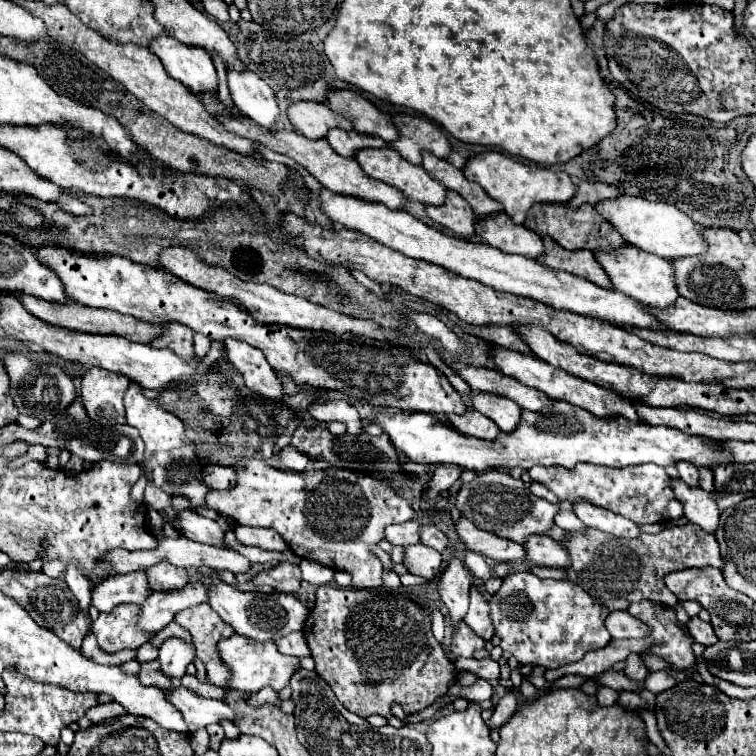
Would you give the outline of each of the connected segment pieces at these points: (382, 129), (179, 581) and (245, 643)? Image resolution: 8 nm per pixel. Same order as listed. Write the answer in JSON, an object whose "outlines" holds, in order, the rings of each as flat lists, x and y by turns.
{"outlines":[[[334,91,328,95,328,103,330,109,346,117,358,133,378,135,386,143,394,143,400,137,394,123,382,111,378,111,378,107,372,101,368,101,360,93]],[[160,561,158,565,152,565,148,569,142,569,148,577,148,585,152,591,176,591,188,585,188,573,186,569,172,567,168,561]],[[232,635,228,639,222,639,218,643,218,655,220,655,222,663,226,665,226,669,230,671,228,687,238,689,238,691,248,689,242,693,254,693,262,687,272,687,274,691,280,691,282,687,288,685,290,675,300,667,296,657,282,655,272,641,258,643,258,641,252,641,248,637,242,637,242,635]]]}

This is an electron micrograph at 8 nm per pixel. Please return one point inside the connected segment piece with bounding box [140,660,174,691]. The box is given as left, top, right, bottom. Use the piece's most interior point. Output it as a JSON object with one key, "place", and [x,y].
{"place":[150,675]}

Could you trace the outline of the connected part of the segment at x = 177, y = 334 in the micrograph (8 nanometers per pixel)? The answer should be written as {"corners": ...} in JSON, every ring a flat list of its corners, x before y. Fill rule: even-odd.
{"corners":[[164,323,162,325,162,333,150,345,156,345,158,349,170,347,180,357,184,357,188,361,192,357,192,353,194,353,192,335,194,335,192,329,188,329,188,327,180,325,180,323]]}

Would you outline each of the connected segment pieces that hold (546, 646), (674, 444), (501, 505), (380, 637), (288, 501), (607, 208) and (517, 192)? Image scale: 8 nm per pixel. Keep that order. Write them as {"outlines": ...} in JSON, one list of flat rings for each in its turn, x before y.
{"outlines":[[[512,573,504,577,502,587,488,597,488,609,492,617,492,625,496,635,500,637,500,647,506,657,516,657,520,665,558,669,564,663,580,661,588,651,602,649,610,643,610,633,604,627,604,619,608,609,594,597,590,597,584,589,580,589,572,581,554,581,554,579,538,579,532,573]],[[556,403,552,407,546,407,540,413,532,411,522,411,520,427,514,433,500,433,496,441,484,441,476,437,462,435,446,425,442,425,434,415,430,413,378,413,376,423,382,427,382,431,390,437,392,445,406,453,410,461,416,463,454,463,464,469,474,469,474,471,486,471,486,469,510,469,510,467,524,467,530,469,534,465,562,465,572,469,576,463,586,461,594,465,604,465,604,467,628,467,628,465,642,465,642,463,654,463,654,465,676,465,678,461,688,461,696,467,706,467,714,469,716,465,734,465,732,453,724,449,720,441,712,441,708,437,698,437,698,435,688,435,682,433,680,429,670,429,670,427,654,427,648,423,632,423,624,417,610,417,610,419,598,419,586,409,572,407,570,403]],[[502,471,480,473,476,479,462,485,460,493,456,495,456,507,462,517,468,517,478,525,478,529,516,543,524,543,530,535,546,535,554,527,554,515,560,511,558,505,552,505,550,501,532,495,530,491,524,493,524,483,510,481,508,473]],[[332,585,316,589,316,605,304,623,304,637,316,661,316,673,328,681,338,701,360,717,392,717,392,705,398,703,404,713,420,713,448,691,454,681,454,663,446,657,430,629,430,615,406,595,388,591,350,591]],[[242,459,234,465,236,469,236,489,230,489,230,491,210,491,208,497,206,497,206,503,212,511,220,513,220,515,226,515,226,517,232,517,238,525,248,525,248,527,270,527,274,531,278,531,284,541,288,543,288,547,302,559,308,559,308,561,316,561,316,563,322,563,334,571,346,571,350,577,352,577,352,589,372,589,372,587,384,587,384,567,380,563,380,559,372,553,372,547,376,547,382,539,384,539,384,529,392,523,406,523,406,521,412,521,414,519,414,509,410,507,410,503,406,499,402,499,400,495,392,493,390,489,386,489,386,485,382,481,378,481,376,477,364,473,364,471,350,471,350,469,338,469,338,467,328,467,328,469,322,469,322,471,302,471,302,473,296,473,296,471,282,471,282,469,276,469,272,465,268,465,266,461,262,459]],[[620,195,616,199,600,201,596,209,612,221,612,225,620,231,624,241,628,241,634,247,640,247,648,253,654,253,664,259,680,259,680,257,692,257,706,253,706,241,702,235,702,229,676,205,664,203,664,201,648,201,642,197,632,197,632,195]],[[488,151,484,155,476,155,464,167,464,175,470,181,476,181,484,187,484,191,502,203,504,211,516,225,524,225,526,213,534,203,566,203,576,195,576,185,564,171,550,171,550,169,530,169,524,163,496,151]]]}

